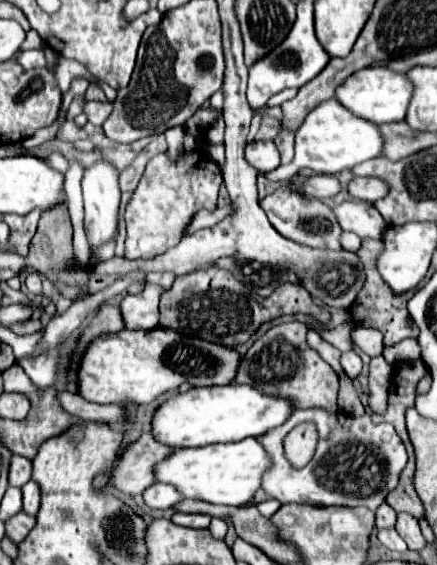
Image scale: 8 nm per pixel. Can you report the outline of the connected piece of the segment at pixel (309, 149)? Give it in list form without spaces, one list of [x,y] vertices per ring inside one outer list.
[[[328,99],[320,103],[316,109],[308,113],[300,129],[296,131],[296,157],[286,167],[278,167],[265,175],[271,181],[290,180],[298,169],[312,169],[314,173],[340,173],[344,169],[352,169],[354,165],[380,157],[384,149],[384,137],[372,121],[356,117],[336,99]]]

